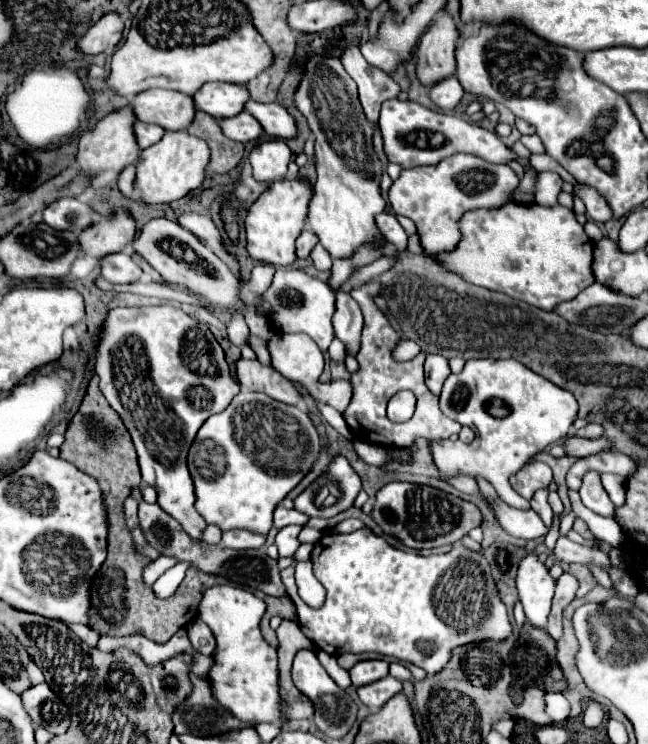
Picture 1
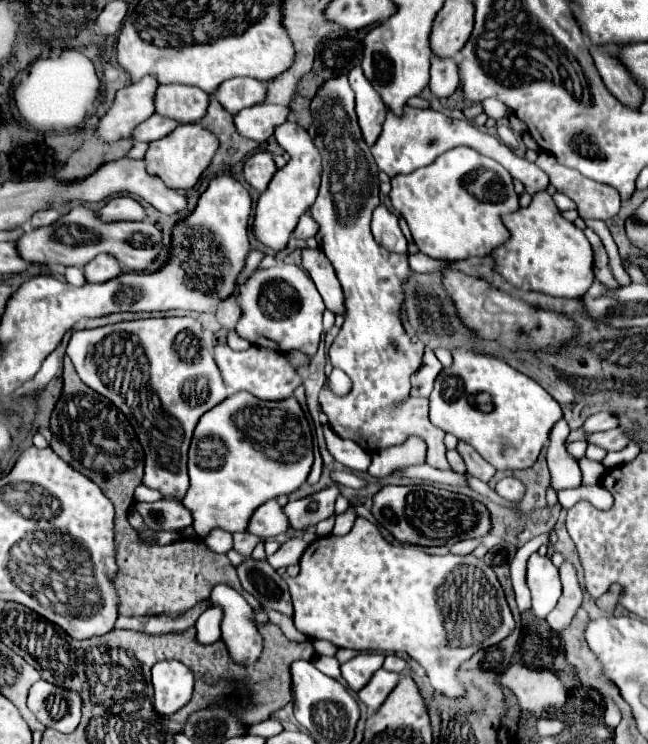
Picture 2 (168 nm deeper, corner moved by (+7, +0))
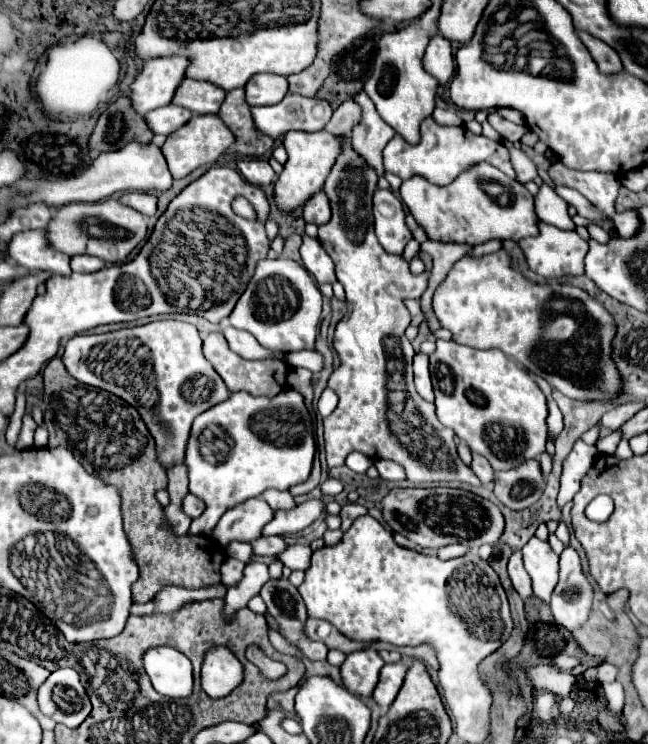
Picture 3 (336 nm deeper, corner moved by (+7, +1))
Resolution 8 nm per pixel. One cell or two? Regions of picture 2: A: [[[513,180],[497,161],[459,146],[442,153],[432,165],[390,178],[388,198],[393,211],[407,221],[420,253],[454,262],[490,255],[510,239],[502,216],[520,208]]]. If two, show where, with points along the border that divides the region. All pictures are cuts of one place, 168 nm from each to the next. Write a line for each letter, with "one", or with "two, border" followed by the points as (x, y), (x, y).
A: one

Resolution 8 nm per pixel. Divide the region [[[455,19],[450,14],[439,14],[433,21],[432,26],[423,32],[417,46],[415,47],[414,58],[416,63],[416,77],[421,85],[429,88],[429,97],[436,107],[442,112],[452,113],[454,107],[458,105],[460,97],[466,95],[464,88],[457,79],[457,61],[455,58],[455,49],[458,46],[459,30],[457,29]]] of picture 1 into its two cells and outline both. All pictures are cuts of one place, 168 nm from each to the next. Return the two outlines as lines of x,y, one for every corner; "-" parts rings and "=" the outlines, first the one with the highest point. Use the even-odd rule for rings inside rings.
441,13
417,42
413,55
416,77
424,87
432,88
439,81
456,75
455,49
459,39
456,25
450,14
=
456,75
439,81
439,83
436,83
436,86
432,86
429,90
429,97
432,103
434,103
436,107
439,107
442,112
449,113
456,111
454,107
458,105
460,97
465,97
466,95

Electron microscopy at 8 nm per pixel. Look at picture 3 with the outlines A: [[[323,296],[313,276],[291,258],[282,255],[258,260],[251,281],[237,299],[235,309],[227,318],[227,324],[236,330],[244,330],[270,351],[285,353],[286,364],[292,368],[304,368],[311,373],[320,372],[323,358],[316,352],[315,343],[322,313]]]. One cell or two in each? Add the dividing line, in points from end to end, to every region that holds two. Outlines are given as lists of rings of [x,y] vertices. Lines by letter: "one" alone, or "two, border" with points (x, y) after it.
A: two, border (315, 350), (301, 349), (285, 354)

